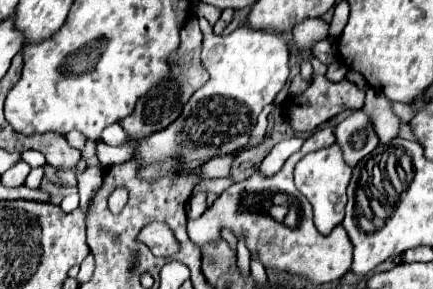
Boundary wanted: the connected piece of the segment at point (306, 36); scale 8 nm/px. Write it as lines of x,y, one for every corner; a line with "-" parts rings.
315,18
315,20
303,20
299,24
295,24
293,28
293,40
299,48
313,48
319,40
327,38
327,32
329,32
329,26

